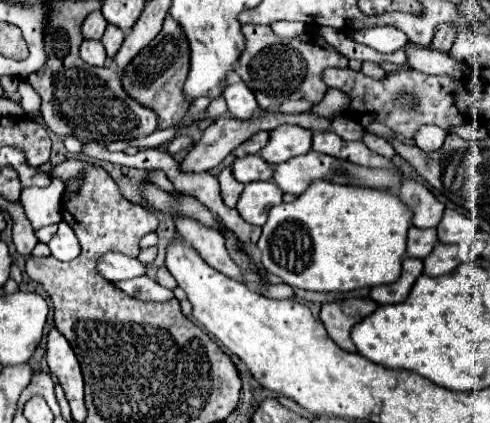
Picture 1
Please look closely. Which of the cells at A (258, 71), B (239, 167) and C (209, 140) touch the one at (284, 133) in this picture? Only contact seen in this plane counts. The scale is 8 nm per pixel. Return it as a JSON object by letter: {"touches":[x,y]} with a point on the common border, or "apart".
{"A":"apart","B":{"touches":[266,160]},"C":{"touches":[292,124]}}

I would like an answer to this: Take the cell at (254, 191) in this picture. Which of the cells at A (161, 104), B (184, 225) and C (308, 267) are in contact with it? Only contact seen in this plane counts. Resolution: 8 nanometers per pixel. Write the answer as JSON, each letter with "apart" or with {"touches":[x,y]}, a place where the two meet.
{"A":"apart","B":"apart","C":{"touches":[267,213]}}

